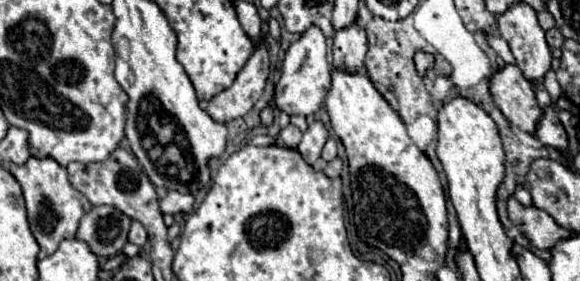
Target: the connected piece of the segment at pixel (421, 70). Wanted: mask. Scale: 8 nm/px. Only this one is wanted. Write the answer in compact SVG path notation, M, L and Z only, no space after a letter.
M417 51L415 53L415 67L417 67L417 73L423 77L427 71L431 71L435 67L435 57L431 53L425 53L425 51Z

